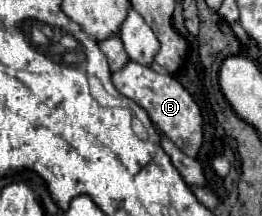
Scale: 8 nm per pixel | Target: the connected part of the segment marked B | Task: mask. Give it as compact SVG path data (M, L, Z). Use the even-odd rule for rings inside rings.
M128 62L124 68L112 72L112 84L114 88L134 100L138 106L142 106L150 120L156 124L158 130L162 130L164 136L168 136L184 154L188 154L190 158L194 158L198 154L198 148L202 146L202 116L200 116L200 108L196 110L192 96L188 94L188 90L170 74L160 74L156 70L152 70L150 66L142 66L138 62Z

